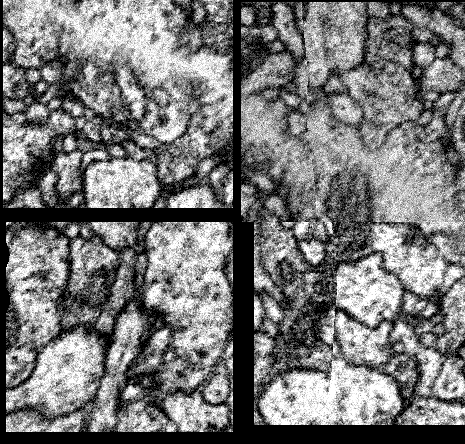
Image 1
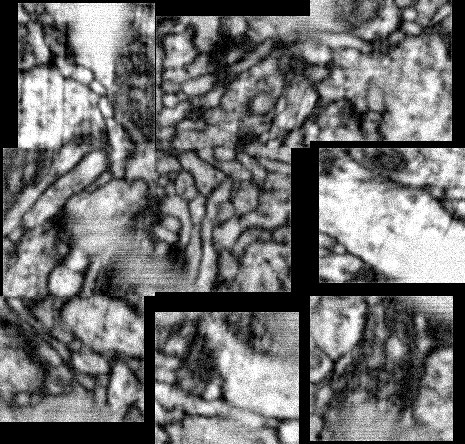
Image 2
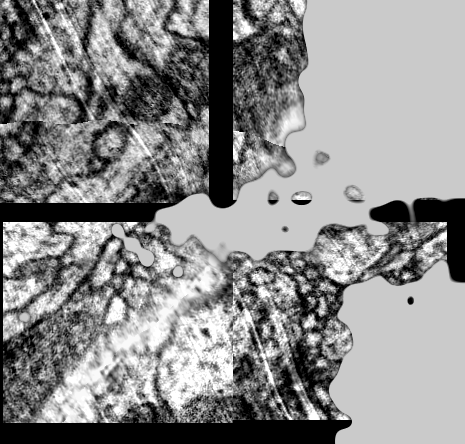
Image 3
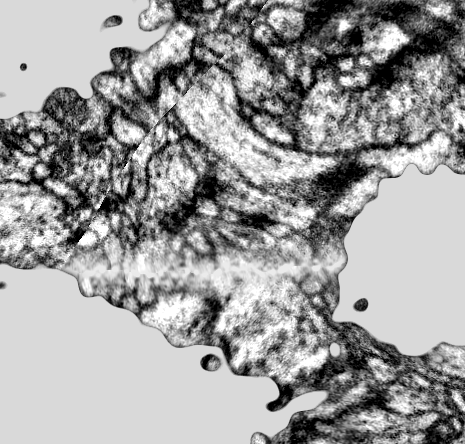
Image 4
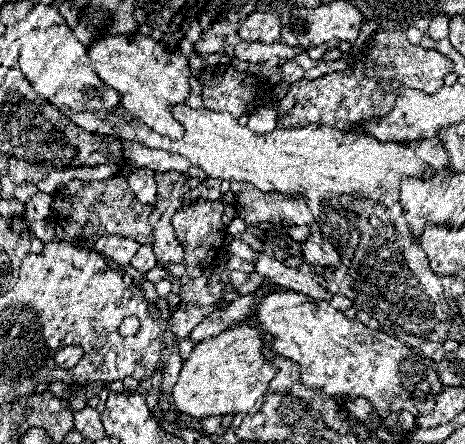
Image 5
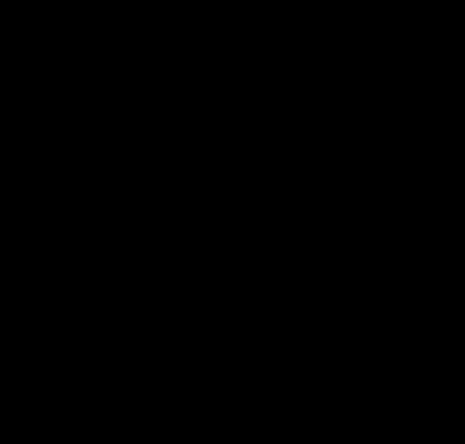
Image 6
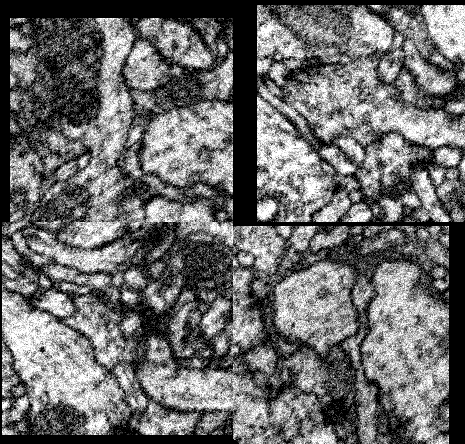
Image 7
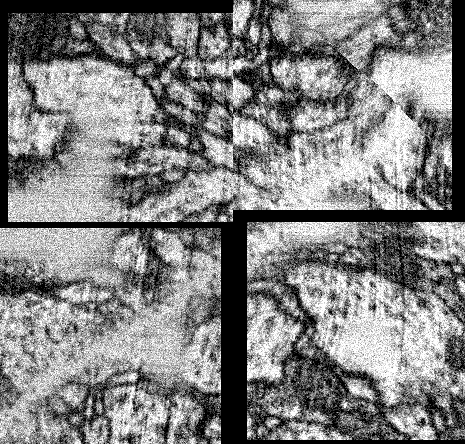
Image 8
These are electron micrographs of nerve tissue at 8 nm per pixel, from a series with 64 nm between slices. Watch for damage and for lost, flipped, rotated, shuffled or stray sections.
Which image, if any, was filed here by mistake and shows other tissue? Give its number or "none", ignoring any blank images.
2

